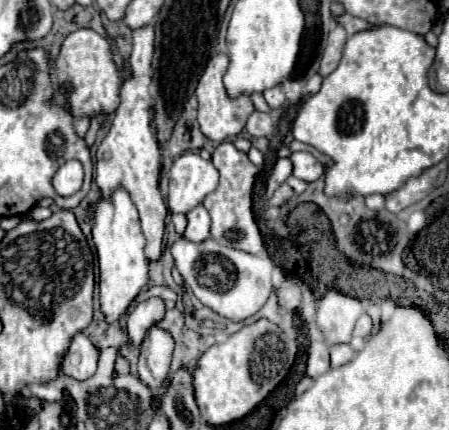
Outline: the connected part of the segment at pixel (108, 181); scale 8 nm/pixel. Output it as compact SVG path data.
M141 26L133 30L133 52L129 58L133 76L123 82L121 86L121 104L115 110L115 116L111 120L109 132L105 140L97 148L97 174L95 182L101 188L103 196L113 196L117 188L125 188L133 200L133 204L139 210L141 216L141 228L147 238L145 256L149 262L161 260L163 254L163 234L165 234L165 218L167 218L167 206L161 194L161 168L163 158L157 146L157 138L151 132L151 94L149 94L149 70L153 60L153 48L155 48L155 32L153 26Z

